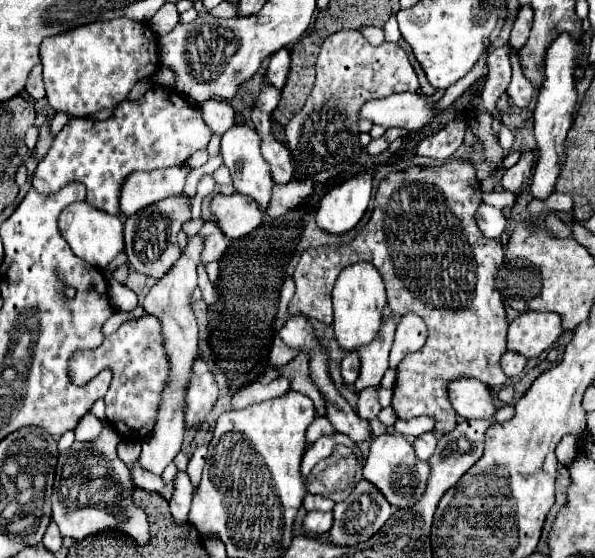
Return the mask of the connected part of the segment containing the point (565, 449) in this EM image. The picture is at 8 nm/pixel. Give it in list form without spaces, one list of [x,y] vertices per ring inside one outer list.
[[[562,437],[562,441],[556,447],[556,459],[560,463],[564,463],[566,467],[570,467],[576,459],[576,439],[572,437]]]

